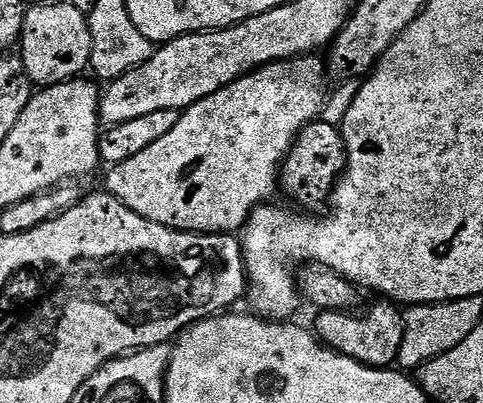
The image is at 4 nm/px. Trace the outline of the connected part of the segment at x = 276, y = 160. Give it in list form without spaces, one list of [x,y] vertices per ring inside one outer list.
[[[311,54],[303,55],[295,59],[283,59],[280,63],[269,63],[266,67],[252,71],[249,75],[244,75],[241,79],[236,79],[231,85],[227,85],[223,89],[211,93],[211,97],[207,97],[195,105],[186,107],[185,110],[181,112],[175,129],[171,129],[171,133],[166,133],[164,137],[159,137],[159,141],[155,141],[155,145],[147,145],[147,149],[143,149],[143,153],[135,153],[135,157],[116,164],[116,166],[110,170],[113,171],[109,175],[110,181],[113,183],[121,183],[119,197],[123,201],[123,205],[127,205],[127,209],[139,213],[139,217],[147,217],[147,221],[155,221],[159,225],[173,227],[176,231],[199,231],[202,233],[240,232],[249,219],[250,213],[252,213],[256,207],[268,204],[270,200],[272,200],[269,198],[271,198],[273,194],[278,194],[281,165],[289,156],[289,150],[293,148],[293,143],[297,140],[301,130],[303,130],[308,123],[318,122],[318,120],[322,118],[325,109],[325,100],[329,98],[331,92],[331,83],[327,78],[326,60],[324,58],[317,58],[321,57],[318,57],[316,54]]]

